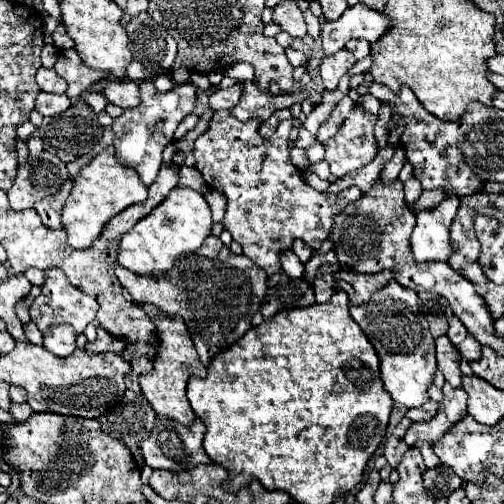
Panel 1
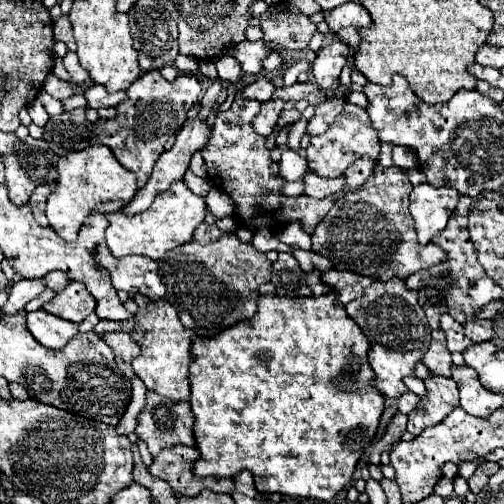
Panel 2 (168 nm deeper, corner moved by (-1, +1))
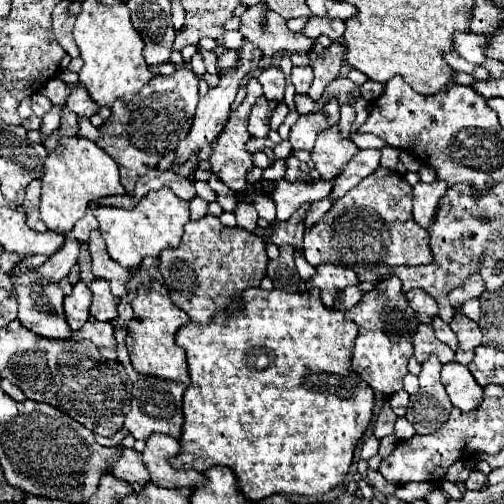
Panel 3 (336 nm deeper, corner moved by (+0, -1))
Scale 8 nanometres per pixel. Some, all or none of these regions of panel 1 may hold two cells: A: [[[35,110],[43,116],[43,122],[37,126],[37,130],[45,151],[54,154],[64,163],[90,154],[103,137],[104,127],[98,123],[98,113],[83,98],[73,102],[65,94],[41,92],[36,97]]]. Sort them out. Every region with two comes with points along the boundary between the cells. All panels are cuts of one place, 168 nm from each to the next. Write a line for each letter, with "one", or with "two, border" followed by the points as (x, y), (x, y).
A: two, border (74, 102), (56, 115), (43, 117)

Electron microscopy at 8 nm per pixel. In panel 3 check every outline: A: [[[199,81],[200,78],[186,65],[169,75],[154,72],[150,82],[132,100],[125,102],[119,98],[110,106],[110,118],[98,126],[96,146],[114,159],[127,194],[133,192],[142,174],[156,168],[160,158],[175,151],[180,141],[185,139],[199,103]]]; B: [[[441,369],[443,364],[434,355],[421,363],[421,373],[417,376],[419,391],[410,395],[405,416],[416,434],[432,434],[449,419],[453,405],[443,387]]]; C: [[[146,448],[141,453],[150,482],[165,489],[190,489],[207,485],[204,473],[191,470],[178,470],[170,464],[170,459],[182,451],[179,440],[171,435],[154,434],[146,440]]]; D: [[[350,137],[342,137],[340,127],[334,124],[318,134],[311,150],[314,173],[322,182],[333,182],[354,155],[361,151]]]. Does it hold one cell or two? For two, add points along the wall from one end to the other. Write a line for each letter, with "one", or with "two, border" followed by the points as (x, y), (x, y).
A: one
B: one
C: one
D: one

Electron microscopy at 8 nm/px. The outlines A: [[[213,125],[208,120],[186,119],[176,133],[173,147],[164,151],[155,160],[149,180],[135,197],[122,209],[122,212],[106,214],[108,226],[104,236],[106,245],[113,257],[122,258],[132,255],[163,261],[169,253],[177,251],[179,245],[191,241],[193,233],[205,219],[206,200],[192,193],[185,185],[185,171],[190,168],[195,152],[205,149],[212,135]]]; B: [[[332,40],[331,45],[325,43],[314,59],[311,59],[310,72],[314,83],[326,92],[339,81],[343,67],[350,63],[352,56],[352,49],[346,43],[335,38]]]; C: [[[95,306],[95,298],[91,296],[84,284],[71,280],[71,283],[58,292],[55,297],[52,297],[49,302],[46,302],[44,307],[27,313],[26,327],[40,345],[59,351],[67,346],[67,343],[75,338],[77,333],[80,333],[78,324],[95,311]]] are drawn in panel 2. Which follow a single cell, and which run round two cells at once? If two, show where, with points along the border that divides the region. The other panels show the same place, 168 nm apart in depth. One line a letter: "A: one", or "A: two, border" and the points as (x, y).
A: two, border (181, 180), (176, 179), (167, 188), (159, 192), (145, 210), (134, 214), (121, 212)
B: one
C: two, border (42, 308), (60, 316), (77, 324)

